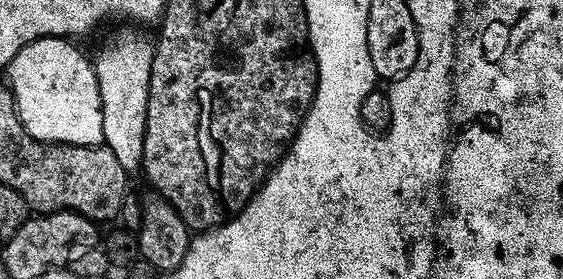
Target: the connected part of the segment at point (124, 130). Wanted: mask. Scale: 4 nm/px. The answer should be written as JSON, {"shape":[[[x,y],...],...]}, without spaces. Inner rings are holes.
{"shape":[[[123,25],[123,28],[113,32],[100,45],[99,52],[93,55],[103,110],[103,143],[113,149],[117,161],[121,161],[128,173],[138,172],[143,162],[149,85],[155,56],[152,36],[147,36],[143,31],[146,30],[135,25]]]}

